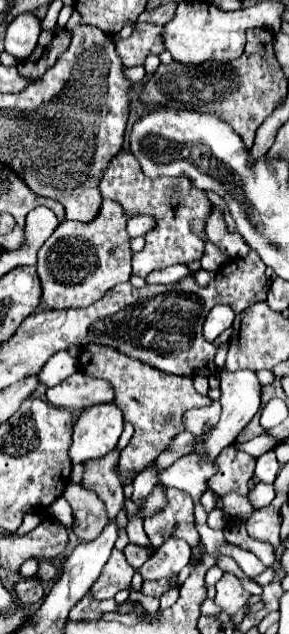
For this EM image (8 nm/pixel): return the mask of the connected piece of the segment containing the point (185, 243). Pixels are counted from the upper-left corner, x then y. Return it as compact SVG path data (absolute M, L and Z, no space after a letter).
M117 154L101 176L99 192L103 198L119 202L129 218L137 218L143 214L155 218L155 228L145 234L145 248L133 254L133 274L147 278L147 274L151 274L153 270L201 260L205 252L205 240L197 232L193 232L191 220L207 222L213 212L213 204L203 190L197 190L193 186L189 178L159 176L153 180L143 174L139 160L133 154Z

